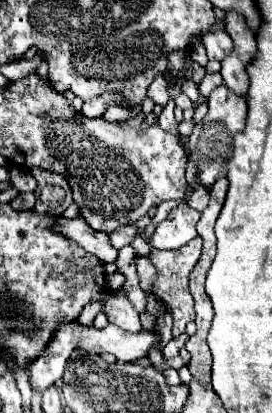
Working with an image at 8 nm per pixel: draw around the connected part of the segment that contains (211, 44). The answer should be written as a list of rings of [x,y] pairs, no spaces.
[[[216,30],[216,32],[208,32],[202,36],[202,44],[208,52],[210,60],[222,60],[226,58],[226,54],[230,54],[230,50],[234,48],[234,42],[230,42],[230,36],[224,30]]]

